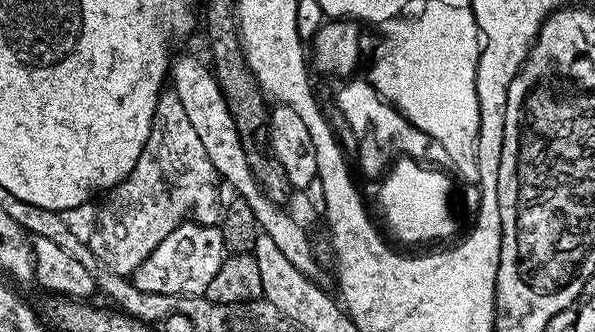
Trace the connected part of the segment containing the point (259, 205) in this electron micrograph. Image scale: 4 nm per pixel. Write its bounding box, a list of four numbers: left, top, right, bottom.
[169,54,319,279]

